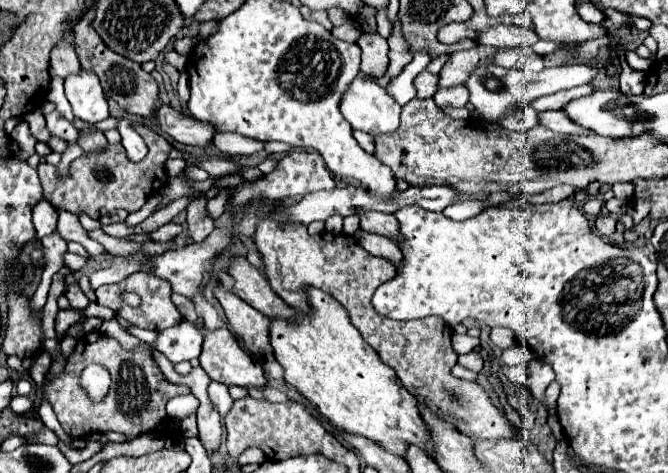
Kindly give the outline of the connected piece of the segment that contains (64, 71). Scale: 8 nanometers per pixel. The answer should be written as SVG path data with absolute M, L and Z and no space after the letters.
M68 30L68 36L52 50L50 54L50 75L70 76L70 74L78 74L80 72L80 62L74 54L74 50L70 48L70 40L72 40L72 30Z

